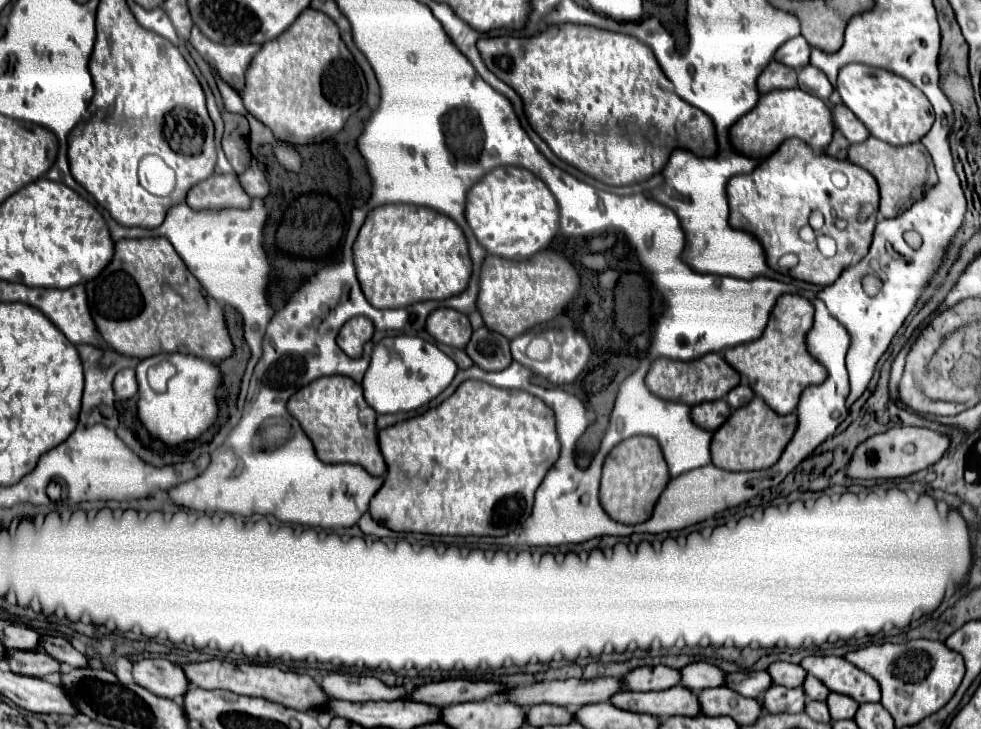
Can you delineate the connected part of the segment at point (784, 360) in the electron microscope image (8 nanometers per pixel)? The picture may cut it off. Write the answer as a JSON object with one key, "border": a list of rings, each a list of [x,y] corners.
{"border":[[[782,295],[778,297],[760,339],[730,347],[724,353],[726,363],[742,377],[746,377],[754,395],[760,397],[778,415],[792,413],[796,409],[800,391],[826,379],[826,369],[808,355],[804,345],[804,335],[812,327],[812,313],[814,309],[808,299],[800,295]]]}

